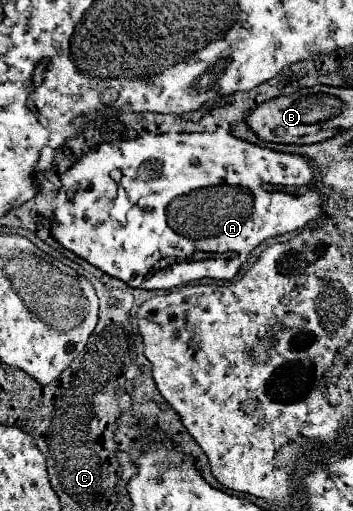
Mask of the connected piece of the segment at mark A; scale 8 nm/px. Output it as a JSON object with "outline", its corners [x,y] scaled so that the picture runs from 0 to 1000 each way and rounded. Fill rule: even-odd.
{"outline":[[[473,258],[292,278],[269,294],[241,297],[173,341],[173,372],[195,387],[167,387],[150,411],[156,434],[167,434],[167,442],[144,438],[150,466],[297,536],[348,548],[371,564],[411,568],[479,568],[569,544],[654,548],[717,485],[751,466],[858,446],[909,419],[915,395],[915,384],[887,368],[887,321],[875,309],[773,297],[620,258]],[[331,333],[348,341],[337,360],[320,344]],[[331,364],[360,372],[365,395],[377,399],[354,442],[309,423]],[[637,493],[671,493],[677,505],[637,509],[626,505]]]}

